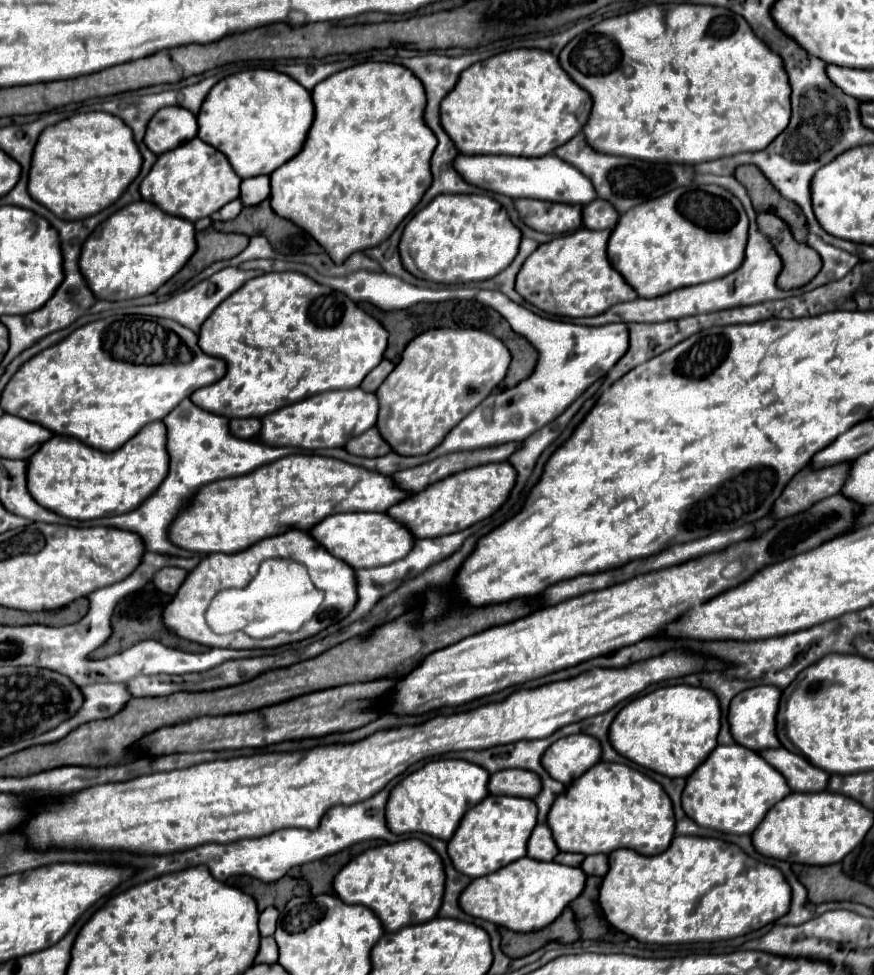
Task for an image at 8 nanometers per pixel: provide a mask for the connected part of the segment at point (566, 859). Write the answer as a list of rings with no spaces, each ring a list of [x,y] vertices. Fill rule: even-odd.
[[[558,853],[554,857],[556,863],[562,863],[562,865],[572,865],[572,867],[580,867],[580,863],[584,861],[584,855],[580,853]]]

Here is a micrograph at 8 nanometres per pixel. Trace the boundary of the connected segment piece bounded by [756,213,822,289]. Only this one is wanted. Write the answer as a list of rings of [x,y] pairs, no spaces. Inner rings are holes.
[[[758,213],[756,221],[758,231],[770,239],[782,259],[782,271],[776,281],[780,289],[796,289],[816,277],[822,267],[820,255],[806,243],[798,243],[780,217],[774,213]]]

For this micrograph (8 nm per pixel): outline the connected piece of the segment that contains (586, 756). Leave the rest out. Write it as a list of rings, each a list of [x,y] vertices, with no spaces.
[[[578,733],[562,737],[550,745],[550,749],[546,749],[542,755],[542,767],[556,781],[570,785],[574,779],[586,773],[586,769],[594,767],[600,761],[600,755],[600,743],[590,735]]]

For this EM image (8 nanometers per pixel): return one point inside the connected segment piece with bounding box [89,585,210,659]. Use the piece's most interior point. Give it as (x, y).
(136, 617)

